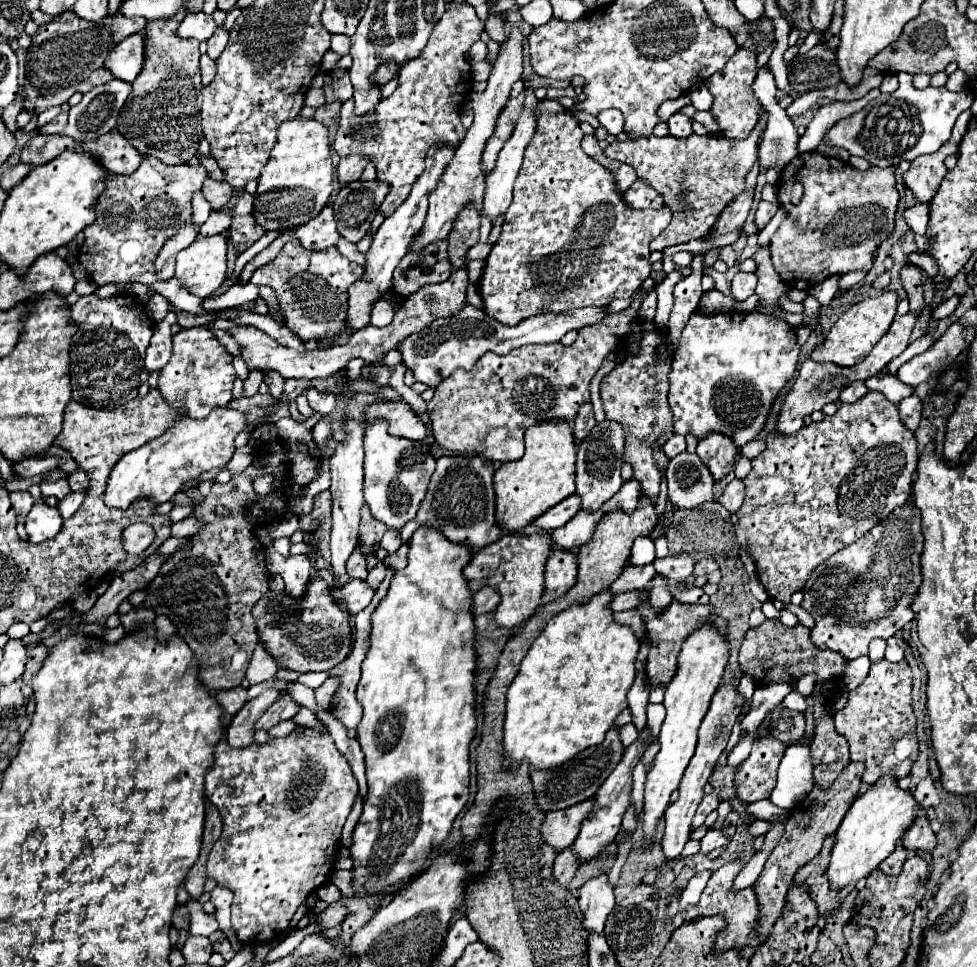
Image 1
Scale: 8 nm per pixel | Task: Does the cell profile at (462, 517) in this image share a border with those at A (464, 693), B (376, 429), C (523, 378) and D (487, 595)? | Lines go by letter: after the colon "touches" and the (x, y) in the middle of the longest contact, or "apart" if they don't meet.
A: touches (443, 535)
B: touches (425, 495)
C: touches (479, 455)
D: apart

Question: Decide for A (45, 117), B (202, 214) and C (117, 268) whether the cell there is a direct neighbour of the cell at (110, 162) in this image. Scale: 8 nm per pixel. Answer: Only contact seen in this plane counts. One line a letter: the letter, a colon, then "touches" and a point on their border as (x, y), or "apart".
A: apart
B: apart
C: touches (130, 173)

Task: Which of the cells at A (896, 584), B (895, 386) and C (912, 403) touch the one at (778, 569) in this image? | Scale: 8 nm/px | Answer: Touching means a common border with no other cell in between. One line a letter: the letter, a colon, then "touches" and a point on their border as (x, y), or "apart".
A: touches (852, 543)
B: touches (884, 396)
C: touches (901, 419)

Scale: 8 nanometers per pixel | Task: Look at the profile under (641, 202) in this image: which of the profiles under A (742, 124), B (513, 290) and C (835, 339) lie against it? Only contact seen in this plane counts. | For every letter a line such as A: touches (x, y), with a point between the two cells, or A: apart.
A: apart
B: touches (639, 209)
C: apart

